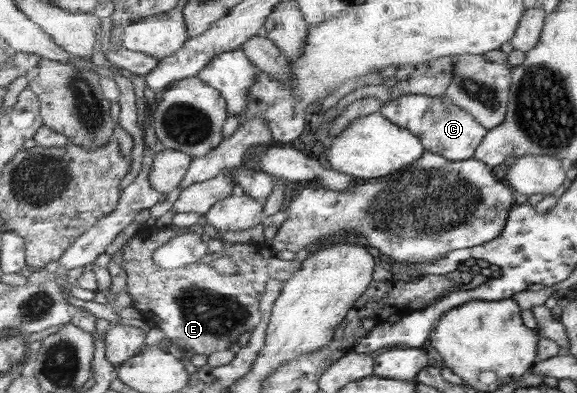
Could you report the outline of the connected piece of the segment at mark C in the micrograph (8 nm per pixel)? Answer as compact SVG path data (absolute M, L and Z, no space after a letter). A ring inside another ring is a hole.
M408 94L383 104L379 111L396 125L408 129L416 134L422 141L423 146L431 152L439 153L451 161L465 161L473 159L479 145L483 143L485 136L489 132L467 109L462 109L459 105L450 99L446 94L443 96L432 97L429 95Z

